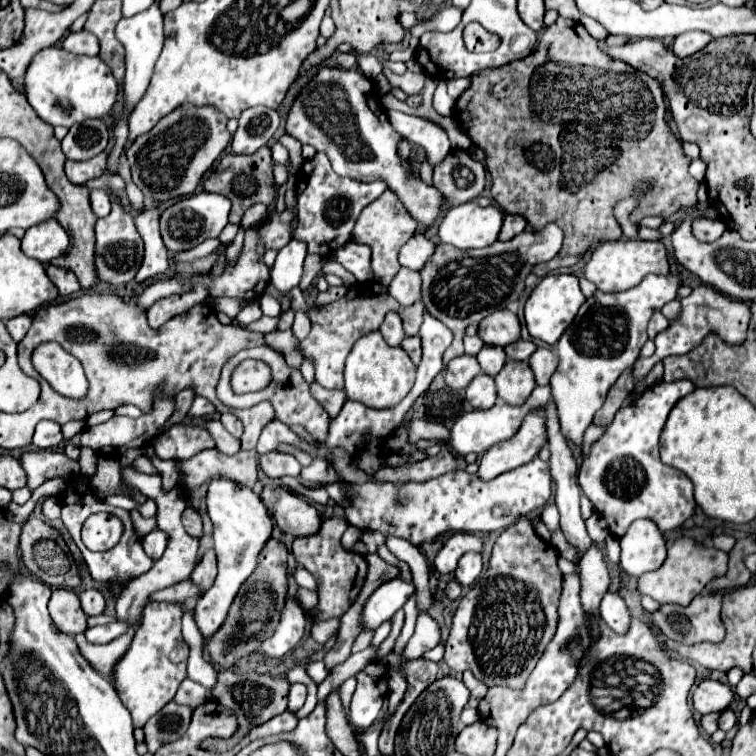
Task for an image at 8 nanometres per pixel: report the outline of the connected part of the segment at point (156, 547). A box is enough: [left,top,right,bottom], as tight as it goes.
[142,529,166,561]

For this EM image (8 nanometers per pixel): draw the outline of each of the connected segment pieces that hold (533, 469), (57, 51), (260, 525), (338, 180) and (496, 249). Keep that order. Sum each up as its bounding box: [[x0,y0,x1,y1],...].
[[358,457,550,545],[24,47,118,129],[194,479,274,639],[294,153,386,257],[420,225,562,367]]

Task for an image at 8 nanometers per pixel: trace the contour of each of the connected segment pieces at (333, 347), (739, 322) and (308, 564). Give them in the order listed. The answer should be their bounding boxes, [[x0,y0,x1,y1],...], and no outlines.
[[300,281,400,389],[634,285,752,391],[292,517,366,619]]

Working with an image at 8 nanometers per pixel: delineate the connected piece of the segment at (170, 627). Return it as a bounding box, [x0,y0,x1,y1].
[114,601,190,727]

